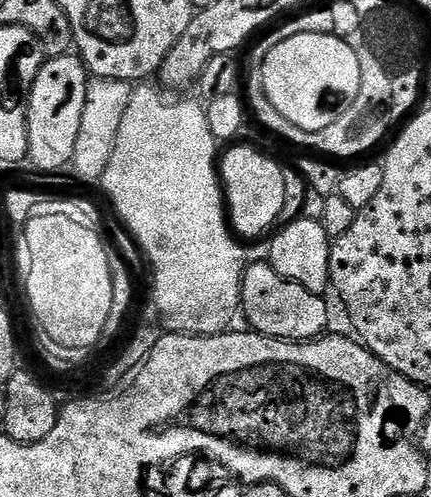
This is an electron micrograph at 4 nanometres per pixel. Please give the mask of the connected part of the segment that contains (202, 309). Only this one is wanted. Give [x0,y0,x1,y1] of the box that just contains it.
[101,85,249,335]

